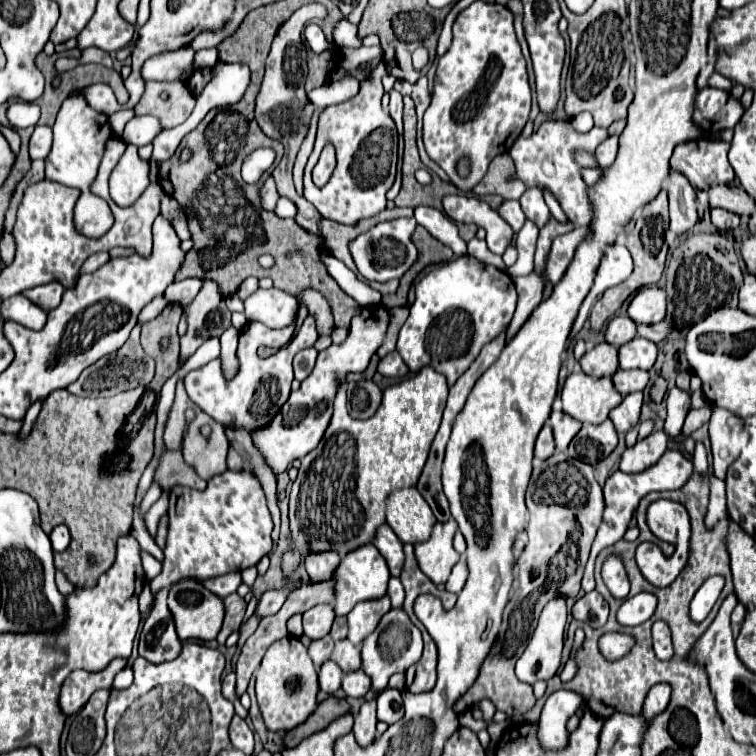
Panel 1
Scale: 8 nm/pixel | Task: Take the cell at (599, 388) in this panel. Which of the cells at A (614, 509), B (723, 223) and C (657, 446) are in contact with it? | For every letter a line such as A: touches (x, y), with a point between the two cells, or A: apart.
A: apart
B: apart
C: apart

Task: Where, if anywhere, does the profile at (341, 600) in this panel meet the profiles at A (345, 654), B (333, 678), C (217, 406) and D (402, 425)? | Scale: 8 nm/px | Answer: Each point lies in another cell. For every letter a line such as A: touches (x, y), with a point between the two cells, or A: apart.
A: apart
B: apart
C: apart
D: touches (356, 549)

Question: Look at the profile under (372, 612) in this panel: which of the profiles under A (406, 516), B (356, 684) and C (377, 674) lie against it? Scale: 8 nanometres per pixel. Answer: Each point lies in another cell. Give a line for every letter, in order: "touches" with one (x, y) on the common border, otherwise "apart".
A: apart
B: apart
C: touches (375, 627)

